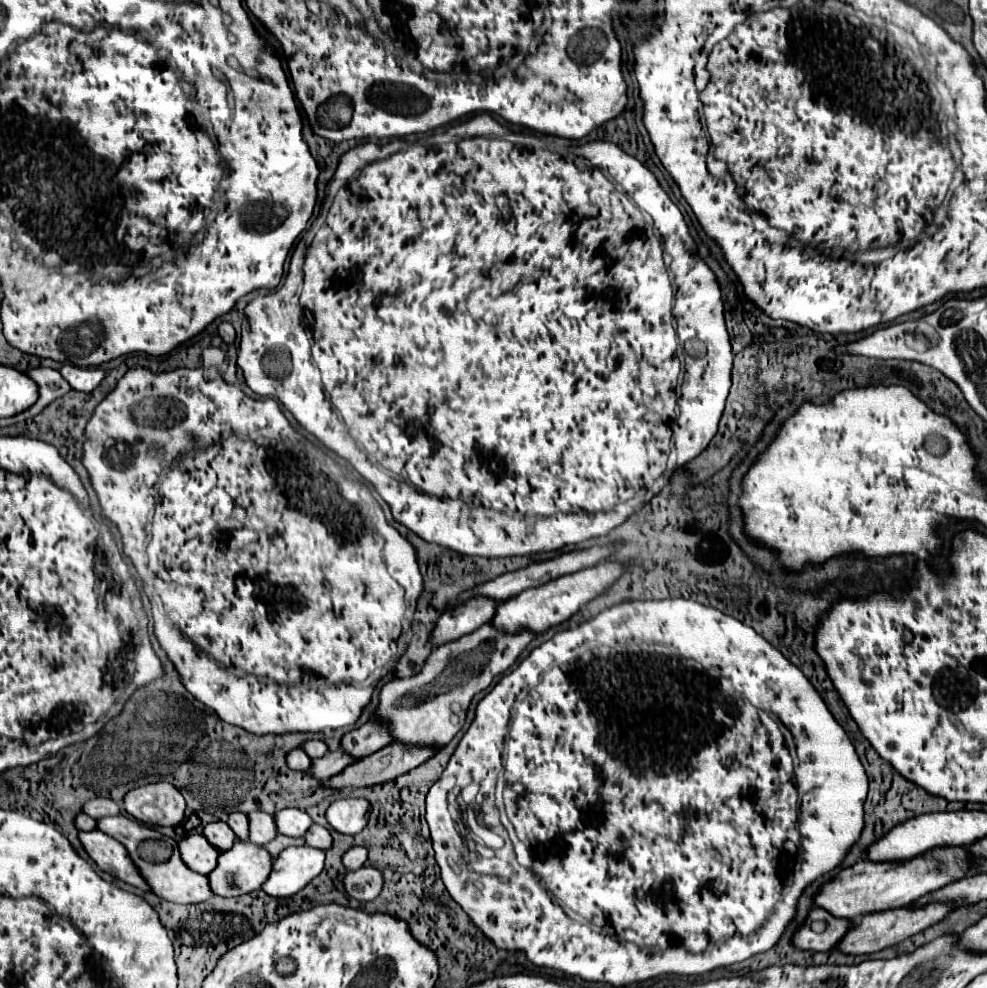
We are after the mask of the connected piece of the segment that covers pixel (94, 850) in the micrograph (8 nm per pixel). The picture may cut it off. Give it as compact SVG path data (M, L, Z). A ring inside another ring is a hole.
M80 831L78 839L88 853L88 857L106 873L122 879L128 885L134 885L142 891L150 891L146 883L140 881L138 871L134 871L134 863L130 863L130 857L126 855L126 849L116 839L110 839L108 835L100 835L100 831Z

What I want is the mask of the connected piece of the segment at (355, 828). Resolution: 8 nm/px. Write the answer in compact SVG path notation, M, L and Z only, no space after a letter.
M340 799L326 809L328 825L332 827L332 831L342 835L360 833L368 823L368 815L370 805L366 803L366 799Z

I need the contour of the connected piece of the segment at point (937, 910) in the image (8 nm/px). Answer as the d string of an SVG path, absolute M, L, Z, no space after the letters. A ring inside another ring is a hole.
M900 907L898 911L882 911L882 915L864 915L862 919L854 921L854 927L846 931L846 935L838 941L836 949L846 955L868 955L882 951L886 947L898 945L904 939L924 931L926 927L942 921L954 907L926 907L926 911L910 911L908 907Z

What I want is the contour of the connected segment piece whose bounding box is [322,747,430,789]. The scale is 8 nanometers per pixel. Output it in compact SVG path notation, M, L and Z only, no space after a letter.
M382 747L380 751L362 757L346 767L346 771L330 777L322 783L328 789L348 789L348 787L372 787L378 783L392 781L398 775L418 767L430 755L406 755L398 747Z

